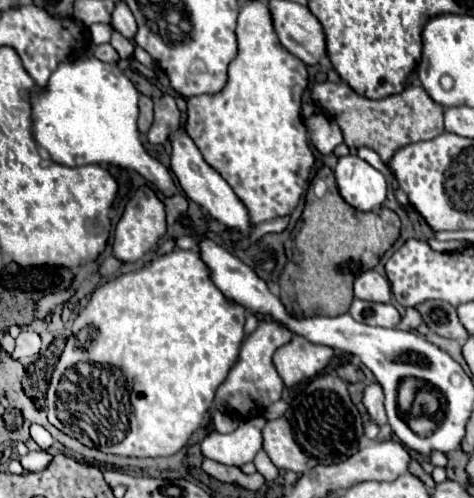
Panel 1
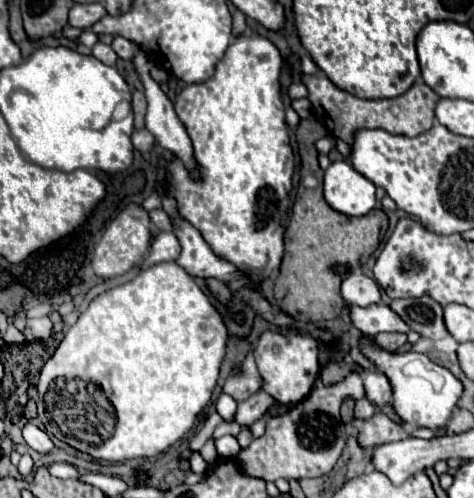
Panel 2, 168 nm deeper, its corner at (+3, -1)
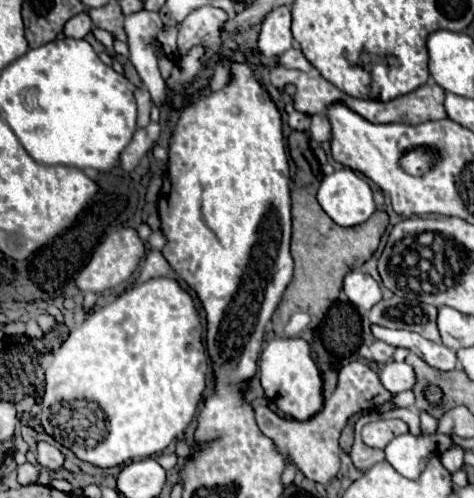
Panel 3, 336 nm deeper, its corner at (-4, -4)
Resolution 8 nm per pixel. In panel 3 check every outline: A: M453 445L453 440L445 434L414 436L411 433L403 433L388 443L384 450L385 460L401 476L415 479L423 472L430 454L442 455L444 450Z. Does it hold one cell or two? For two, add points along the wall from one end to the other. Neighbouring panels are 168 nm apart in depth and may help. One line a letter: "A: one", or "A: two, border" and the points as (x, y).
A: one

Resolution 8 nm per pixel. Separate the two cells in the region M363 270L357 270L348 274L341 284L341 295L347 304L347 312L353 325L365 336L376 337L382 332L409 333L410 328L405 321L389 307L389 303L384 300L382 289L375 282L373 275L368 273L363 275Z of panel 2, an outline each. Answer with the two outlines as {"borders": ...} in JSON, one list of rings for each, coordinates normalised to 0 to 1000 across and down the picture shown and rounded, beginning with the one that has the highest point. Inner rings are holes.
{"borders":[[[[766,542],[734,550],[719,570],[719,592],[730,610],[762,616],[802,608],[810,602],[806,580],[791,566],[787,552],[766,552]]],[[[812,602],[770,616],[734,610],[732,627],[745,653],[770,675],[789,679],[806,667],[857,671],[865,667],[854,645],[821,616],[821,608]]]]}

